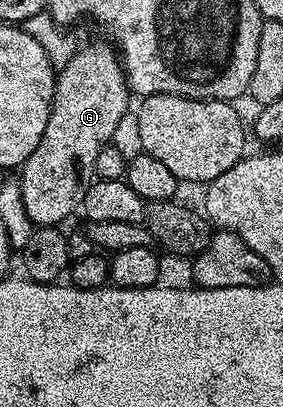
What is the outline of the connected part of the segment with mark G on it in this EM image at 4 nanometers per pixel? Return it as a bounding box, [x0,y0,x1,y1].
[19,41,131,227]

